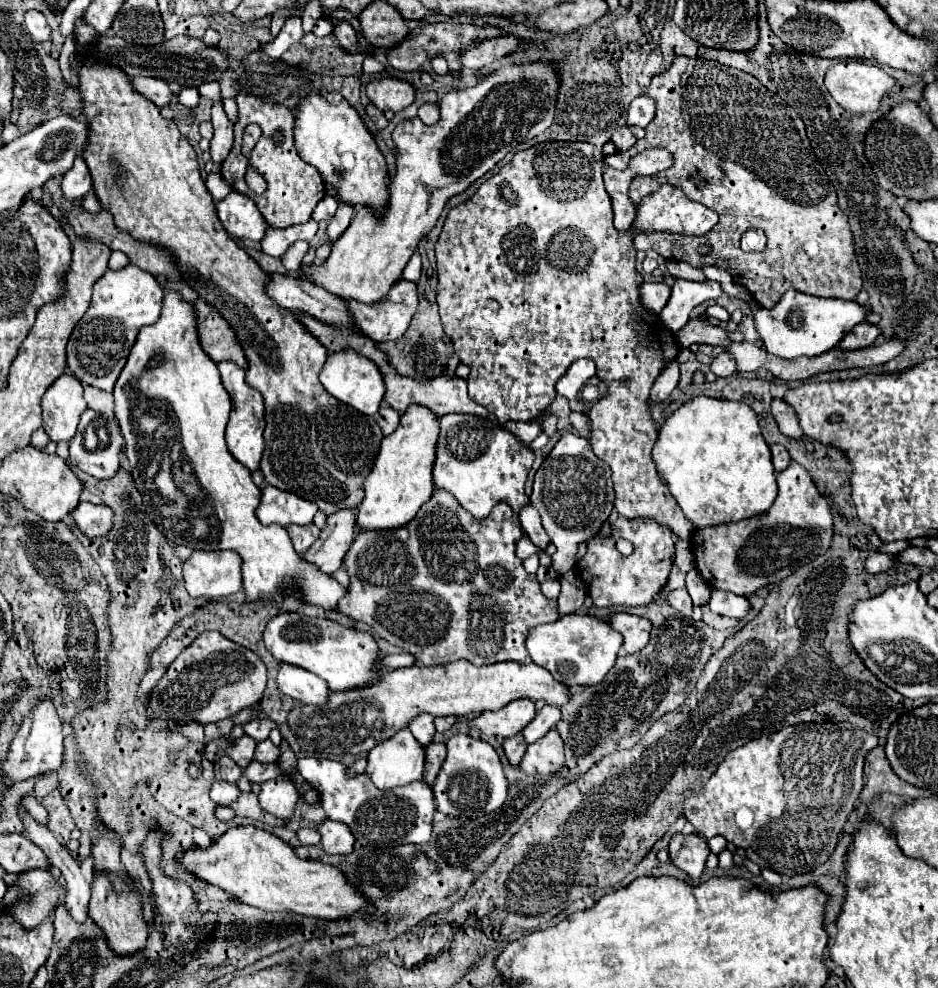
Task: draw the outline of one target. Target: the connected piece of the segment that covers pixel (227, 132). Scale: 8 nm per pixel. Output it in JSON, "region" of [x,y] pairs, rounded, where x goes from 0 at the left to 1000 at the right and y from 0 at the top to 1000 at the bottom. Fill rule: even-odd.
{"region":[[[230,101],[226,105],[226,126],[228,126],[228,140],[224,142],[224,156],[226,156],[226,164],[235,166],[245,156],[249,144],[247,123],[239,115],[237,101]]]}

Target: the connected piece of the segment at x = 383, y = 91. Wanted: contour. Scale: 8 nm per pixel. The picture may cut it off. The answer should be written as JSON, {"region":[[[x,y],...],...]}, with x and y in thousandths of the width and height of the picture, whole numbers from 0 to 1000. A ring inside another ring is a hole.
{"region":[[[416,77],[394,81],[390,85],[390,95],[392,95],[394,103],[407,113],[418,111],[422,115],[422,113],[429,113],[431,109],[435,109],[441,103],[439,85],[433,83],[433,81],[416,79]]]}

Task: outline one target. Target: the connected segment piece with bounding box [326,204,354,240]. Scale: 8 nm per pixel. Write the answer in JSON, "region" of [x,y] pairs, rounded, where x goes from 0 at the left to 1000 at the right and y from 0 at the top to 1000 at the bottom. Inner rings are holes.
{"region":[[[362,206],[358,219],[356,219],[356,221],[350,225],[350,229],[348,229],[348,237],[350,237],[352,243],[358,243],[358,241],[365,239],[365,235],[371,231],[371,227],[373,227],[373,223],[375,223],[375,217],[377,217],[377,211],[375,211],[375,209]]]}

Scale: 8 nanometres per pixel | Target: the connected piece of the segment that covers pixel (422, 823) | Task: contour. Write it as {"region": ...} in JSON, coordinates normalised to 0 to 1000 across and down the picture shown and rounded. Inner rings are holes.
{"region":[[[320,767],[318,781],[341,802],[348,828],[367,832],[384,856],[454,854],[458,850],[465,816],[463,804],[454,791],[439,791],[416,800],[403,800],[390,783],[371,785],[371,775],[365,771],[339,767]]]}

